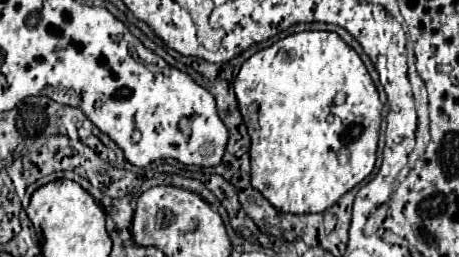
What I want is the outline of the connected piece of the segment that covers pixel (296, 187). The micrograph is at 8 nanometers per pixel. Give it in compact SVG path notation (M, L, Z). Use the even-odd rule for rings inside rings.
M301 31L301 33L293 33L287 35L279 41L275 41L271 47L257 51L255 55L251 55L243 65L241 71L233 83L235 89L235 97L239 103L239 111L243 115L243 121L247 125L247 133L251 137L251 185L263 193L263 197L279 211L283 213L323 213L325 209L329 209L341 195L345 195L349 189L353 189L355 185L359 185L361 181L365 181L369 177L369 173L375 167L375 151L377 151L377 139L379 139L379 125L381 125L381 101L375 89L375 83L367 71L367 67L363 65L361 57L357 55L357 51L353 47L349 47L337 33L333 31ZM337 91L343 91L347 95L343 105L335 105L333 97Z

